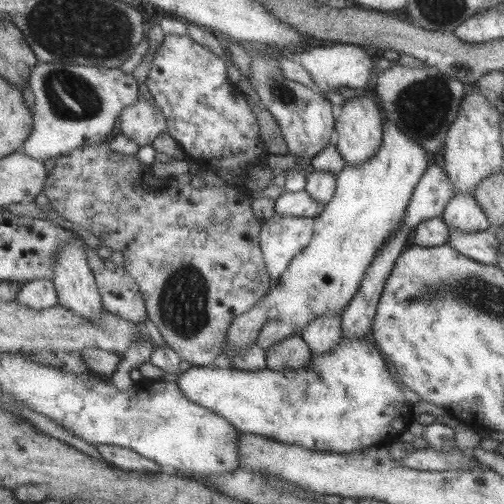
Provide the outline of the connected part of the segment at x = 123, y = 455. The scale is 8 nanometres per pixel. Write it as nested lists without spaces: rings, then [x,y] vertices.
[[[96,444],[98,452],[108,463],[120,466],[124,470],[132,472],[161,472],[161,466],[154,460],[144,458],[141,453],[124,446],[112,446],[108,444]]]

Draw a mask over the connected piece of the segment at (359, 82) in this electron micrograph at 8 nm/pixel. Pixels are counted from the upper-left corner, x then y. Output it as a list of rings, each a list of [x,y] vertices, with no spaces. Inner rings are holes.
[[[339,43],[332,46],[320,46],[320,48],[312,48],[308,52],[286,53],[288,58],[302,65],[306,70],[310,71],[314,83],[320,87],[320,92],[339,92],[340,87],[370,89],[373,83],[374,60],[370,54],[366,54],[366,48],[355,44]]]

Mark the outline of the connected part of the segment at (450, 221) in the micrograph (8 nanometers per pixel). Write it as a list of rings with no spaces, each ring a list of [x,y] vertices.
[[[458,193],[444,206],[442,218],[450,230],[478,232],[490,227],[488,215],[480,207],[474,193]]]

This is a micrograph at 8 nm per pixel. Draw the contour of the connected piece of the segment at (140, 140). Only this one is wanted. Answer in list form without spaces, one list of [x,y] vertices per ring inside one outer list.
[[[146,99],[127,107],[121,115],[120,133],[140,146],[152,145],[156,136],[167,132],[166,117],[162,109],[152,106]]]

